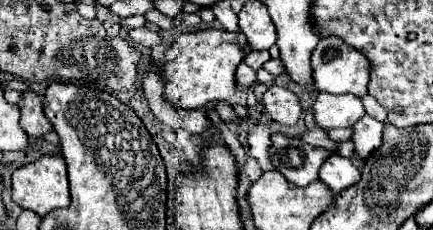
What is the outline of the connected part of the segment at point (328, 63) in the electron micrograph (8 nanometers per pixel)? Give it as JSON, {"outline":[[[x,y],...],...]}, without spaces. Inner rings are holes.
{"outline":[[[329,35],[329,37],[321,39],[317,43],[317,47],[313,49],[311,57],[313,57],[313,79],[315,79],[319,91],[333,93],[333,95],[353,93],[357,97],[363,97],[367,93],[367,83],[369,83],[369,75],[371,75],[371,61],[361,51],[347,45],[341,37]]]}

